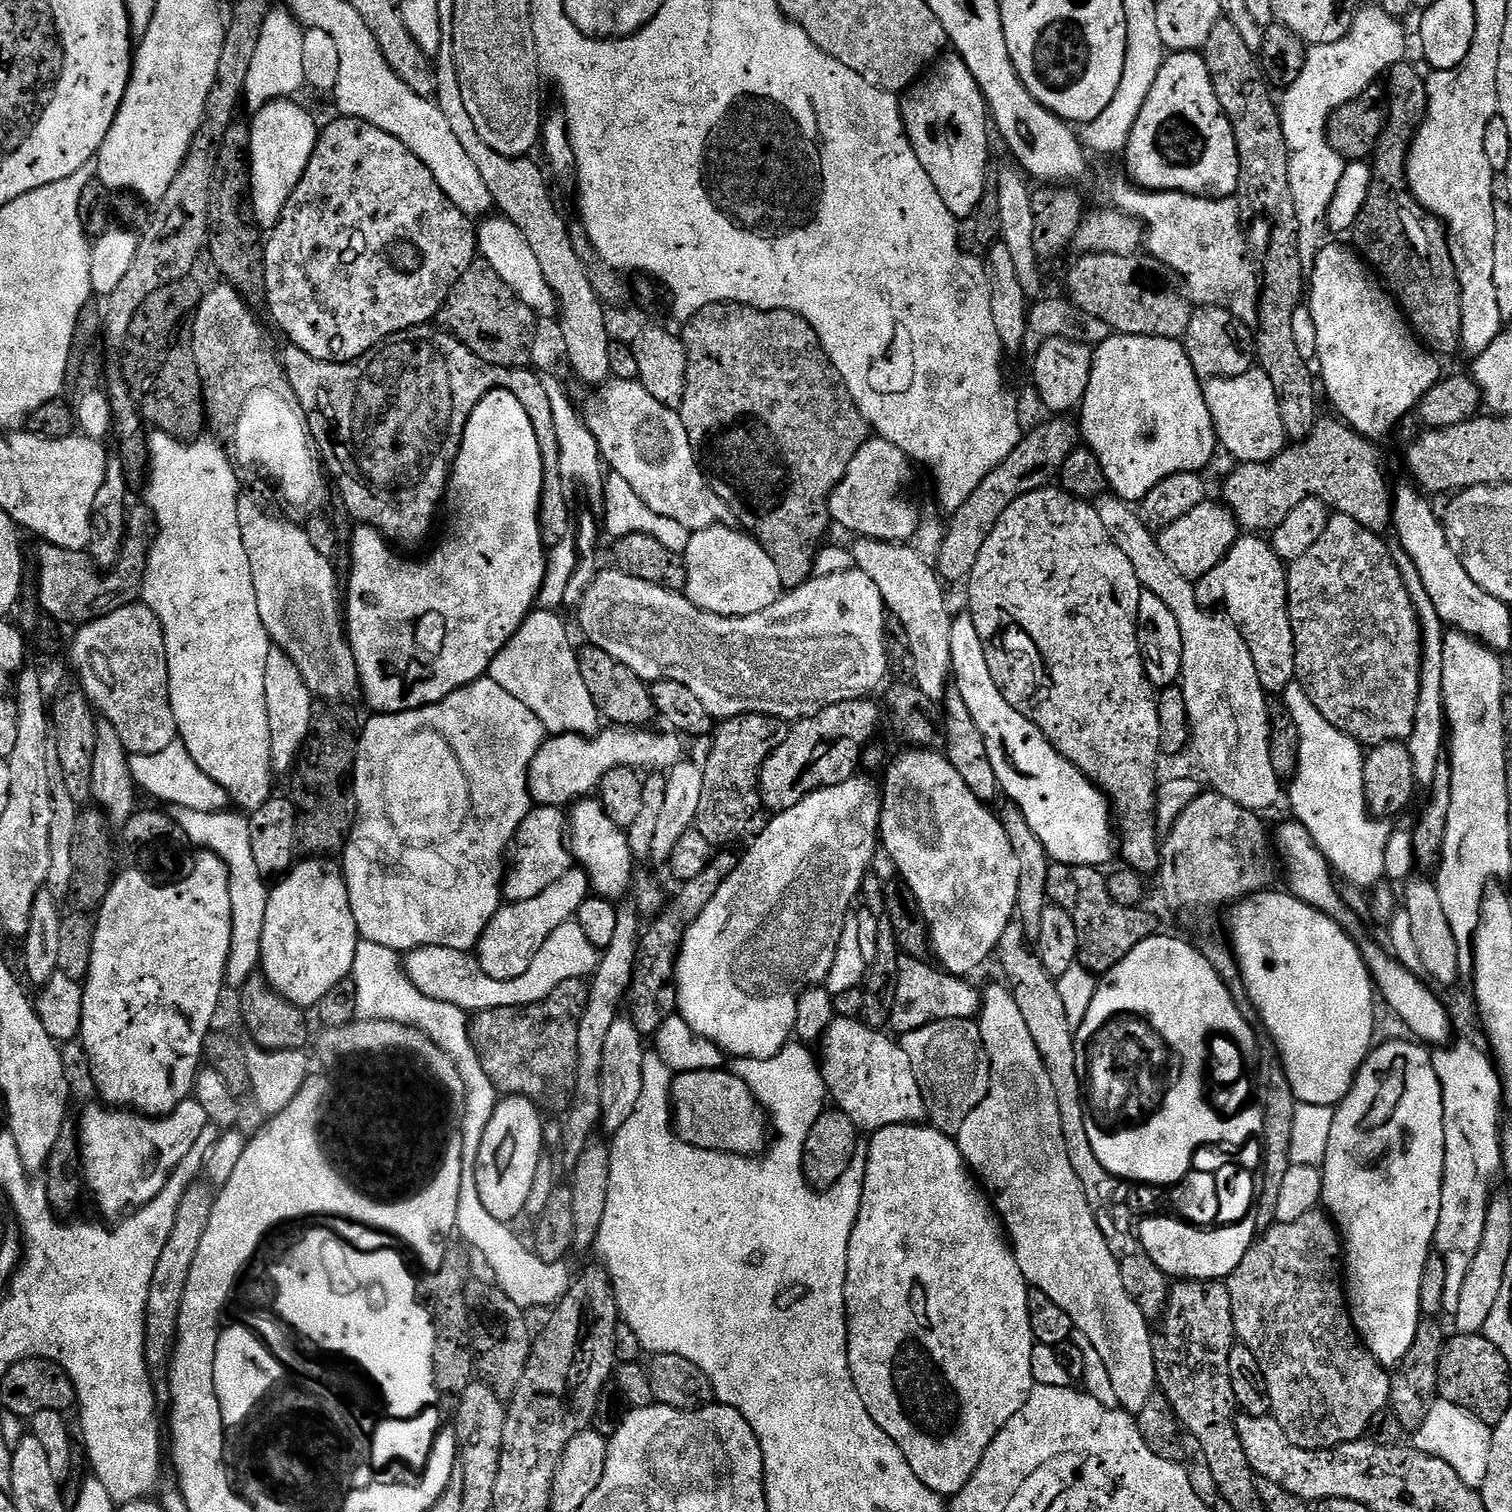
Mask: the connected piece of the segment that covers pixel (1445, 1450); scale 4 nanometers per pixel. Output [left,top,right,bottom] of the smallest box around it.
[1414,1399,1492,1489]

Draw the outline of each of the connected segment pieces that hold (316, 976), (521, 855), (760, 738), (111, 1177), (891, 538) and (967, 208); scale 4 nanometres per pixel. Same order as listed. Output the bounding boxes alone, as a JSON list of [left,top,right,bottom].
[[260,858,358,1010],[503,807,574,904],[694,716,789,846],[78,1098,208,1218],[828,438,920,542],[903,55,990,222]]

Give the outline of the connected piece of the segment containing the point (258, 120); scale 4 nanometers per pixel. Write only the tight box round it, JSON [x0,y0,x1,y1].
[249,99,318,230]

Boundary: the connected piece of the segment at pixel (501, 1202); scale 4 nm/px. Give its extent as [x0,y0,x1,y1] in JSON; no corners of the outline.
[476,1096,545,1222]

